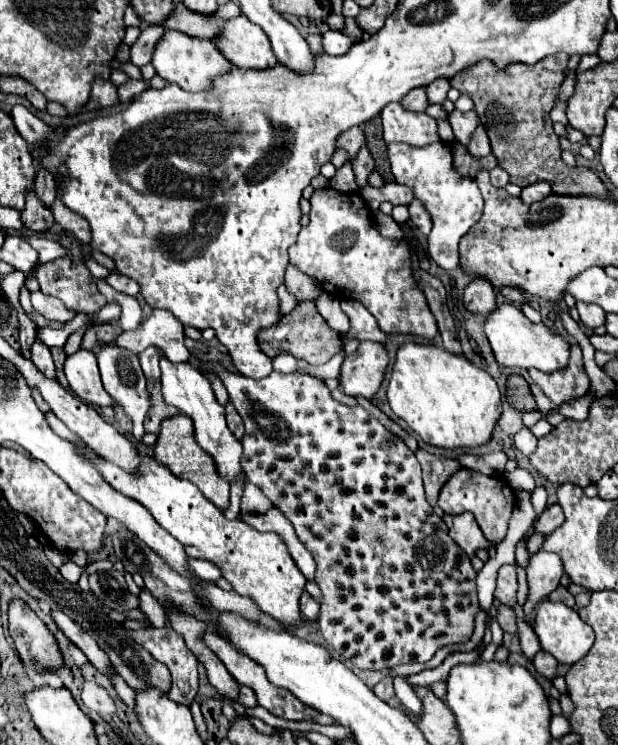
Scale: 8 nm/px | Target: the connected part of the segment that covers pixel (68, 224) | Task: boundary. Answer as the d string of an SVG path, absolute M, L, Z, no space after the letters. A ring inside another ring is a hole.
M59 197L55 199L53 207L51 207L53 215L55 215L55 221L71 235L75 235L75 239L81 241L81 245L89 245L91 243L91 227L87 227L87 219L83 219L83 215L67 209Z

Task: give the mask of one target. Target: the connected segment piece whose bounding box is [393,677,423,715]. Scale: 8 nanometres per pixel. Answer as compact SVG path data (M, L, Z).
M395 677L393 683L395 683L395 693L397 693L397 697L401 699L403 707L405 707L407 711L413 711L413 713L419 715L419 713L423 711L423 703L421 703L421 699L417 697L413 685L411 685L405 677Z

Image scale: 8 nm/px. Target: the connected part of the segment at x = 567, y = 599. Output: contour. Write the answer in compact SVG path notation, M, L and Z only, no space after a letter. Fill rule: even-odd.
M557 587L557 589L549 595L549 599L551 599L551 601L561 601L561 603L565 603L565 605L569 605L569 607L575 607L575 599L573 599L573 595L571 595L565 587Z

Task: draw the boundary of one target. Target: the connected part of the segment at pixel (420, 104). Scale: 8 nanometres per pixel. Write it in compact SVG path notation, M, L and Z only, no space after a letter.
M417 87L413 91L409 91L403 99L401 99L401 105L409 111L425 111L427 109L427 95L425 95L425 89L423 87Z

